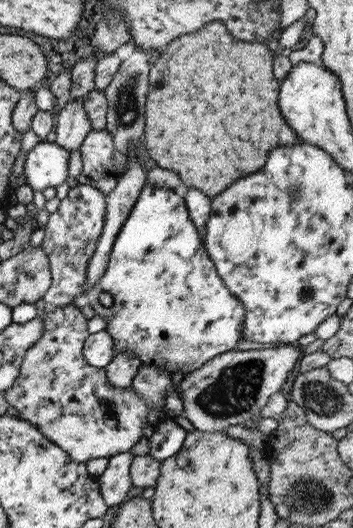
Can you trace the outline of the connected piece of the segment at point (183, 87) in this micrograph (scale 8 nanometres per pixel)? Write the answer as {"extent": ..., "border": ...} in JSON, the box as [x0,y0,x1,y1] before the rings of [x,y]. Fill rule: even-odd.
{"extent":[140,21,298,198],"border":[[[217,21],[209,22],[200,30],[183,34],[169,42],[169,44],[166,44],[158,53],[158,57],[148,72],[148,91],[146,92],[144,102],[144,131],[140,141],[145,144],[151,160],[155,161],[157,167],[167,171],[171,170],[173,174],[179,174],[185,189],[195,189],[204,192],[208,197],[212,198],[216,194],[221,193],[222,190],[225,190],[233,181],[248,176],[251,168],[253,168],[253,172],[259,170],[263,166],[263,162],[265,162],[267,152],[273,146],[279,146],[279,144],[290,145],[297,142],[298,137],[296,132],[287,124],[286,120],[283,120],[279,108],[275,106],[277,104],[277,88],[279,88],[280,81],[277,82],[273,78],[273,72],[271,72],[271,54],[273,52],[271,52],[265,43],[245,42],[235,39],[225,30],[225,26]],[[241,156],[247,162],[247,166],[251,166],[251,168],[243,170],[243,164],[239,164]]]}

